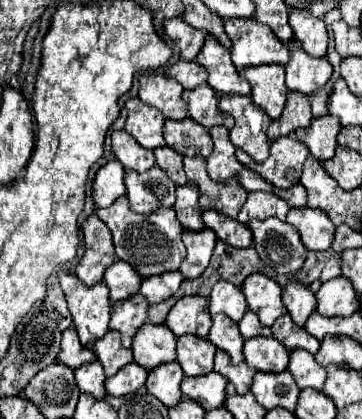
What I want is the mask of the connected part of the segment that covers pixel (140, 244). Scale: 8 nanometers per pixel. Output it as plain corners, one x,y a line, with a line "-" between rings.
118,197
110,207
98,209
96,215
110,227
114,235
114,247
116,247
118,259
132,265
142,277
160,275
166,271
178,271
186,255
186,247
182,243
184,229
176,219
174,209
160,209
150,215
140,215
130,211
126,197

